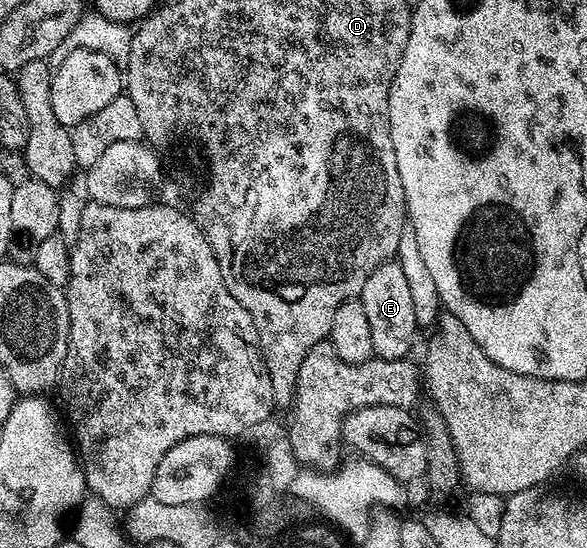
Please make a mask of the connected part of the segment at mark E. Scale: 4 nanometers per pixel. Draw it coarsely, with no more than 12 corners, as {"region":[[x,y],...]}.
{"region":[[399,262],[376,267],[361,302],[375,355],[408,358],[420,325]]}

